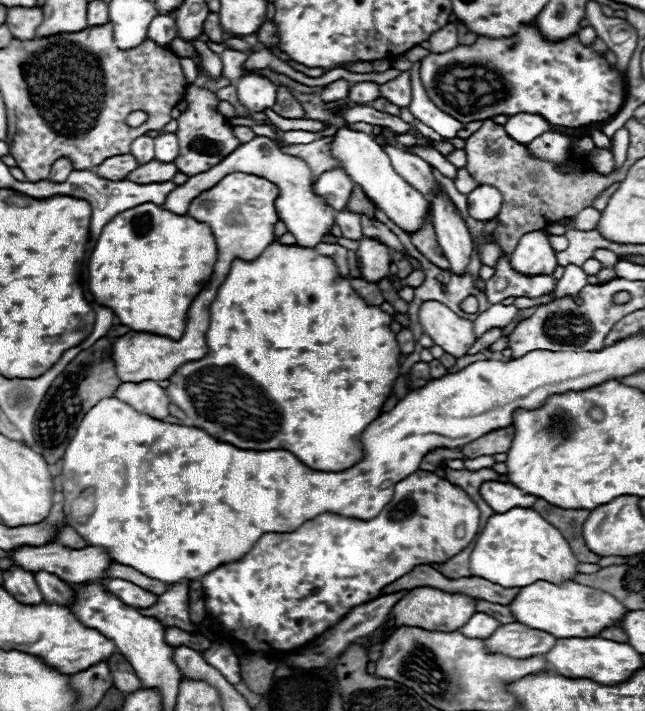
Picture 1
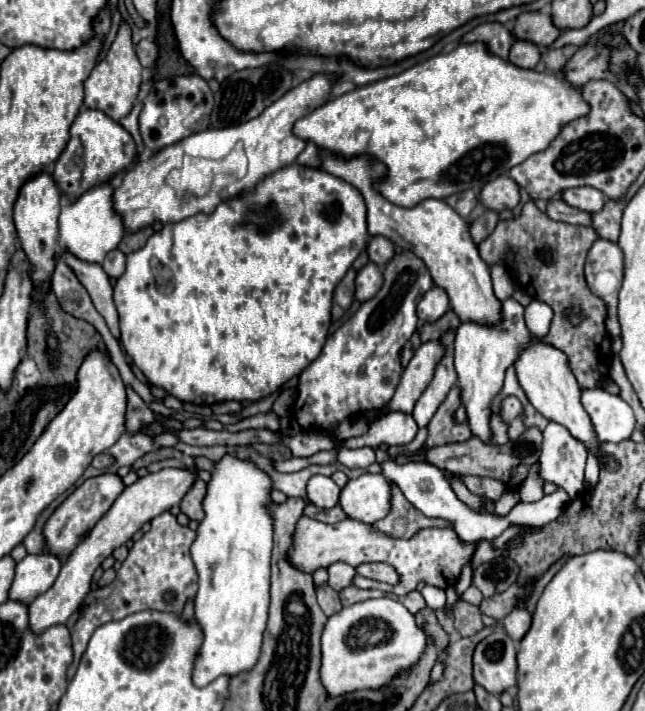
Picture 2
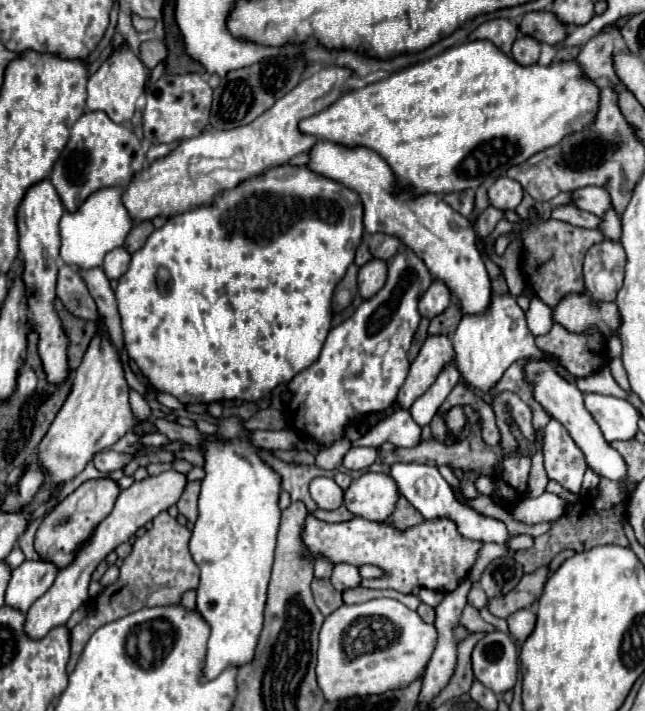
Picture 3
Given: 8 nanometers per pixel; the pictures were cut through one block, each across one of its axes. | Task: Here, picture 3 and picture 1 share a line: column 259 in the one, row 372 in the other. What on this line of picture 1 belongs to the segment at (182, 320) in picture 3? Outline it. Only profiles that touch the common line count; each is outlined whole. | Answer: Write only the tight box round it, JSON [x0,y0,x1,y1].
[168,242,400,472]

